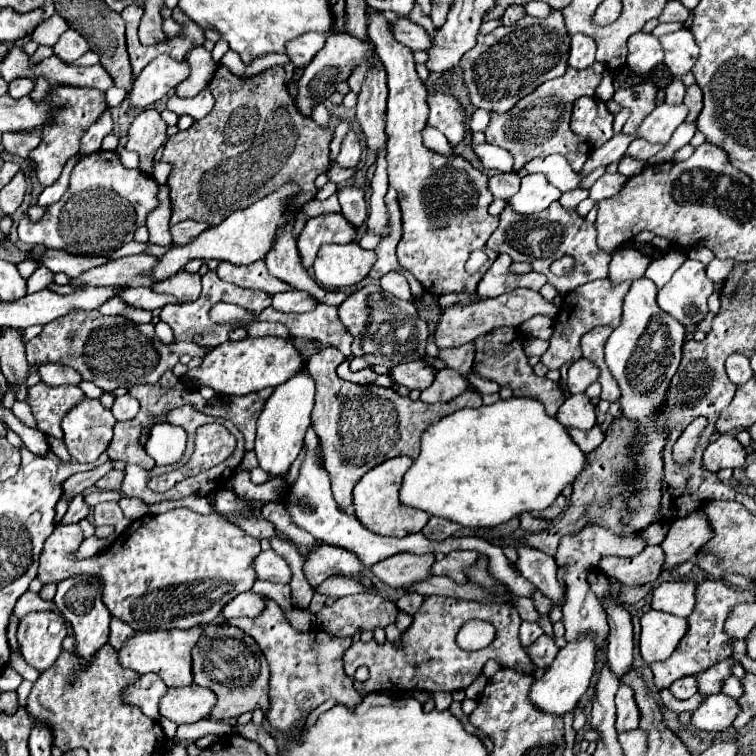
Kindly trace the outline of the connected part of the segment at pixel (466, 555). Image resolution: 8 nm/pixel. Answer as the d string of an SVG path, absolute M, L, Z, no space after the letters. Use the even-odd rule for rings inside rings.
M456 550L446 554L440 562L434 562L430 568L432 576L448 576L456 584L466 584L468 578L464 578L464 566L470 566L476 562L480 554L476 550Z

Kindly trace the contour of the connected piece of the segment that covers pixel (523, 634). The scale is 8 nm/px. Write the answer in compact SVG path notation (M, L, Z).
M522 622L522 626L520 626L520 642L522 642L524 648L529 647L538 636L542 636L542 628L536 622Z

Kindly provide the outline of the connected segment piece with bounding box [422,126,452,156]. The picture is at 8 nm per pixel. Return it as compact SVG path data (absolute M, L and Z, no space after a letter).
M426 126L424 132L422 132L422 136L424 136L424 144L426 144L426 148L430 148L430 150L434 150L434 152L438 152L438 154L444 154L444 156L452 154L452 148L450 148L448 140L446 140L436 128Z

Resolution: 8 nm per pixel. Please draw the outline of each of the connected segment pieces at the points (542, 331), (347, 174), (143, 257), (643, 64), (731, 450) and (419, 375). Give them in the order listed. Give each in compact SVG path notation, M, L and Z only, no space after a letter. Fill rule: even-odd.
M536 316L536 318L530 318L528 322L524 322L524 324L520 326L520 330L522 330L526 336L550 340L550 336L554 334L554 322L552 322L550 318Z
M336 164L336 166L330 166L326 174L330 176L330 182L336 182L336 184L342 184L342 182L350 180L350 178L354 176L354 172L356 172L356 168L340 168L340 166Z
M136 254L136 256L118 258L118 260L108 260L98 268L86 270L84 274L70 278L70 284L72 286L120 286L120 282L136 282L136 278L144 278L144 274L148 274L148 270L152 270L154 264L156 264L156 258L150 254Z
M636 32L628 38L626 64L632 70L636 70L640 74L648 74L652 68L656 68L662 62L662 56L664 56L664 52L660 50L660 42L652 34Z
M722 434L718 440L710 442L708 448L704 450L702 466L710 472L718 472L722 468L744 466L744 462L746 462L744 446L734 436Z
M418 360L418 362L408 362L408 364L400 364L392 370L390 374L394 378L396 384L402 384L402 386L408 386L410 390L412 388L418 388L418 390L426 390L432 382L434 382L434 376L436 376L436 368Z

